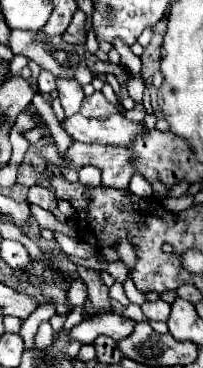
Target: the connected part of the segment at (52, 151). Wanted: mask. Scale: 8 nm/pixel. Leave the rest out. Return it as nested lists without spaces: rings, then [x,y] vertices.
[[[73,142],[73,146],[61,156],[55,146],[43,146],[41,156],[47,162],[59,164],[65,160],[73,168],[81,168],[87,164],[93,164],[101,170],[103,184],[121,188],[125,190],[131,176],[135,174],[135,164],[137,156],[127,150],[127,148],[117,148],[117,146],[103,146],[103,144],[83,144],[83,142]]]

